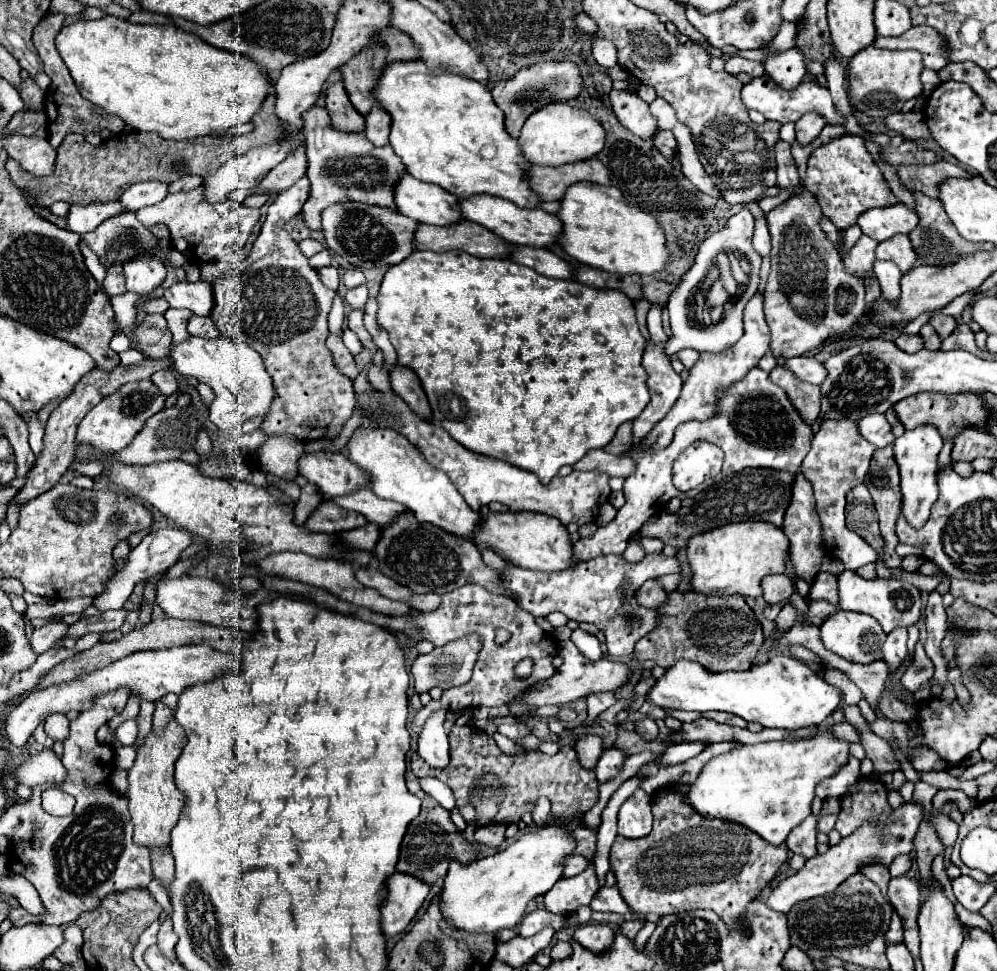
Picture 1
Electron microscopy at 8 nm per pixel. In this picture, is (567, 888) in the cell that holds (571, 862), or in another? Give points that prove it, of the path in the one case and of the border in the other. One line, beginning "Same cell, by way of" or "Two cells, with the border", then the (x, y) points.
Two cells, with the border (563, 878), (570, 878), (579, 875), (580, 873), (583, 873), (589, 867), (589, 864), (592, 863)

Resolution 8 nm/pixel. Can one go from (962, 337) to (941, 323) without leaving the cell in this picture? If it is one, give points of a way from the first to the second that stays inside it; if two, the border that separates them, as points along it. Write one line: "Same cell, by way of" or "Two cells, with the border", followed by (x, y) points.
Two cells, with the border (943, 340), (947, 339), (956, 330), (957, 324)

